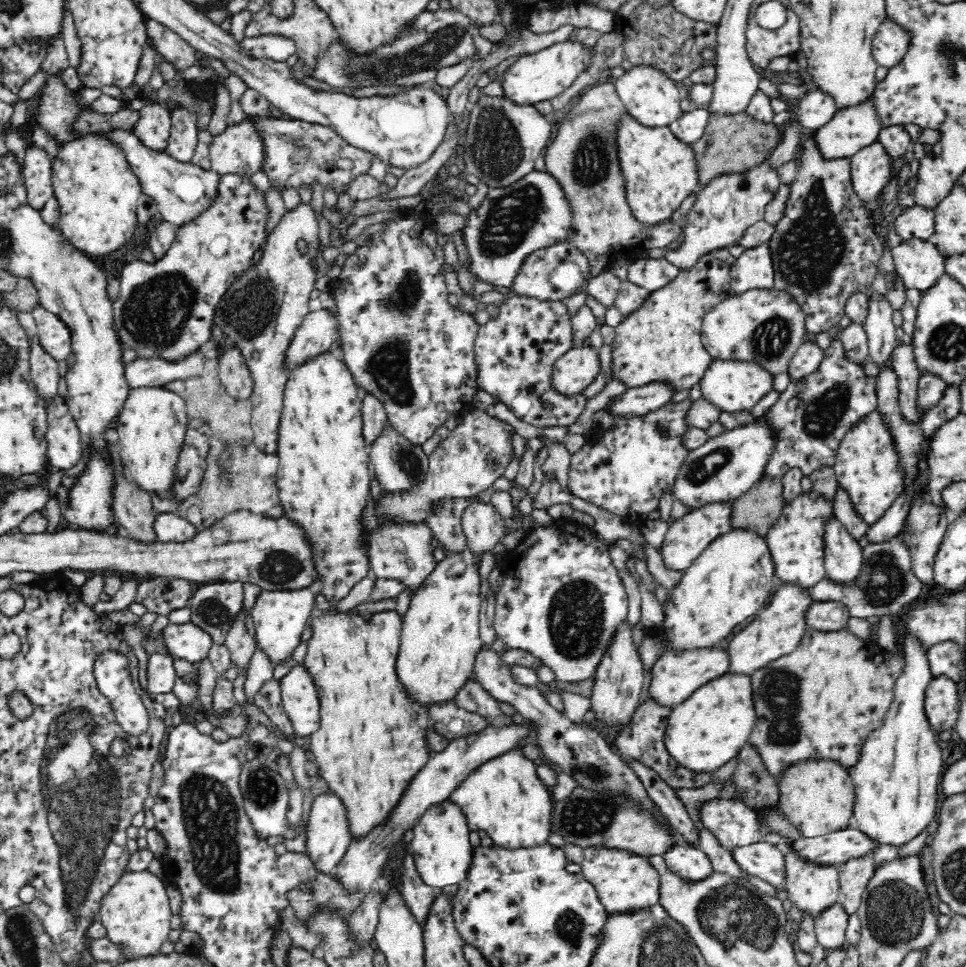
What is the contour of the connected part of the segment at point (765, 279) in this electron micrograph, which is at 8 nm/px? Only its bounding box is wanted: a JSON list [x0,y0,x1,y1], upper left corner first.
[731,241,774,294]

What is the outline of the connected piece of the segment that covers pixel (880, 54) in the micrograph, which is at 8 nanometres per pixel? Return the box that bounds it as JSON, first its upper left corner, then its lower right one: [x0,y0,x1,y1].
[873,18,911,69]

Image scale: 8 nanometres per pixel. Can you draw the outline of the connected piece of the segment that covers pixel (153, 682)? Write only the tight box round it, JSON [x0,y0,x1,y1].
[146,653,177,694]

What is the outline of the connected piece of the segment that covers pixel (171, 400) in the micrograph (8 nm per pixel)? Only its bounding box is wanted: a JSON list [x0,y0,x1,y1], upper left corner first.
[113,384,187,499]

